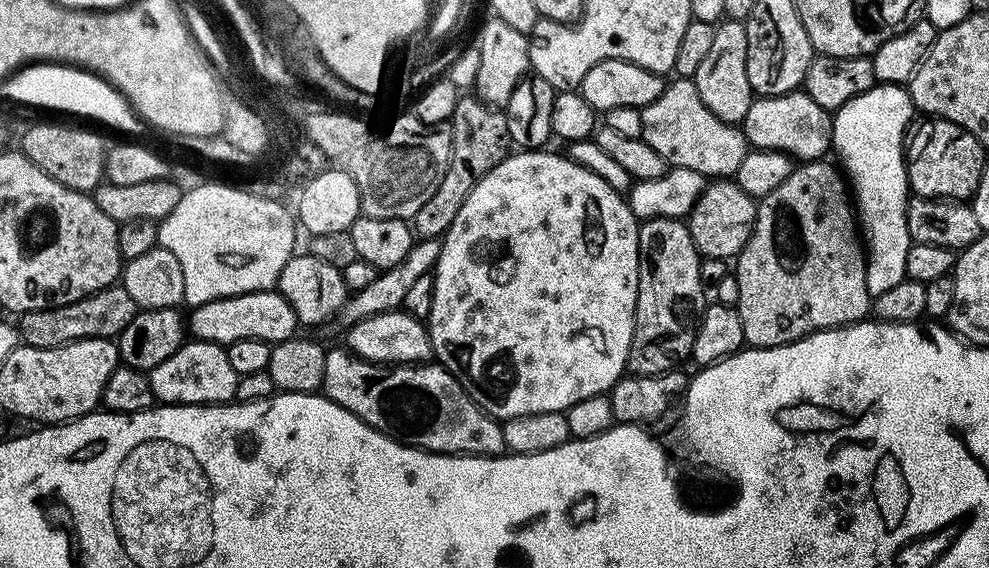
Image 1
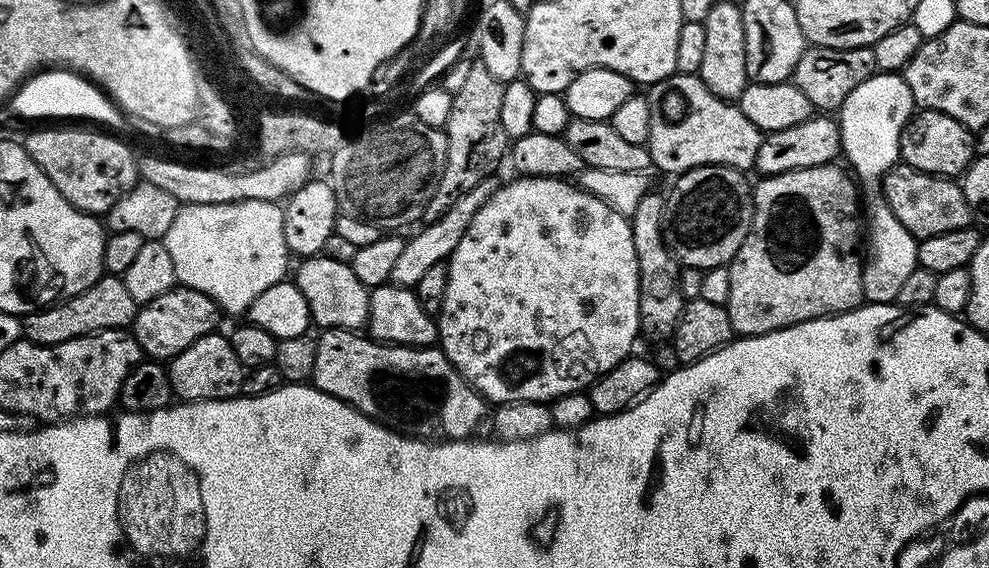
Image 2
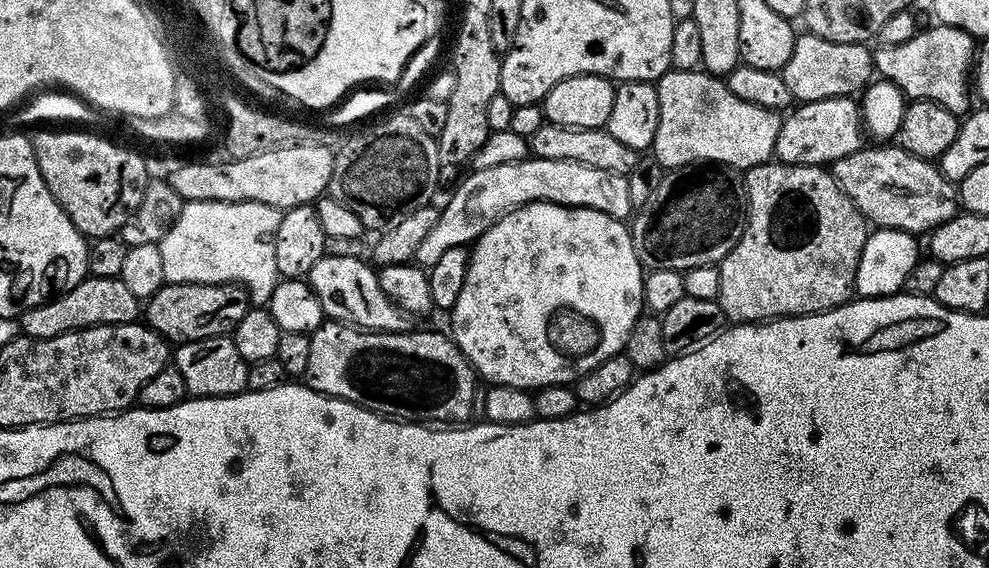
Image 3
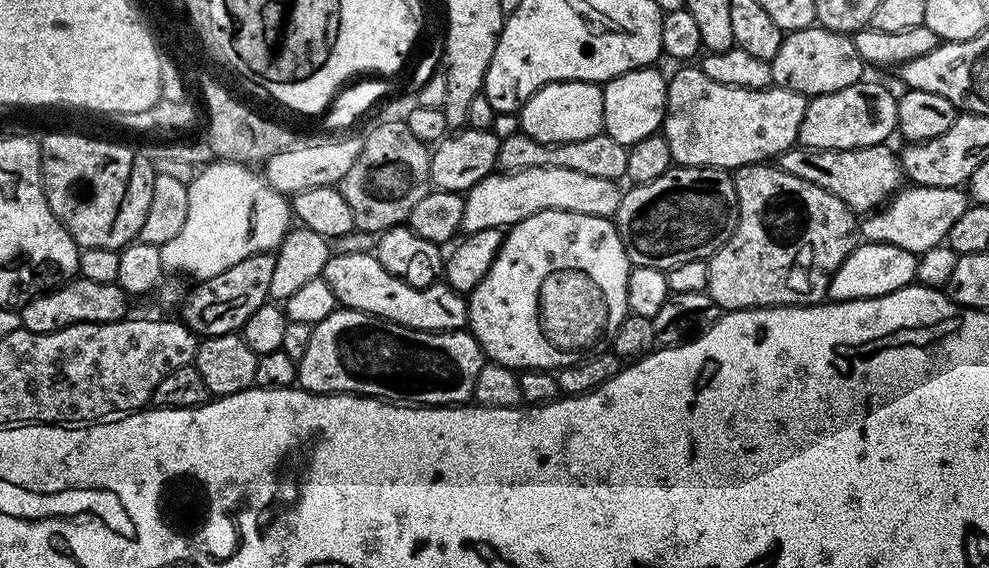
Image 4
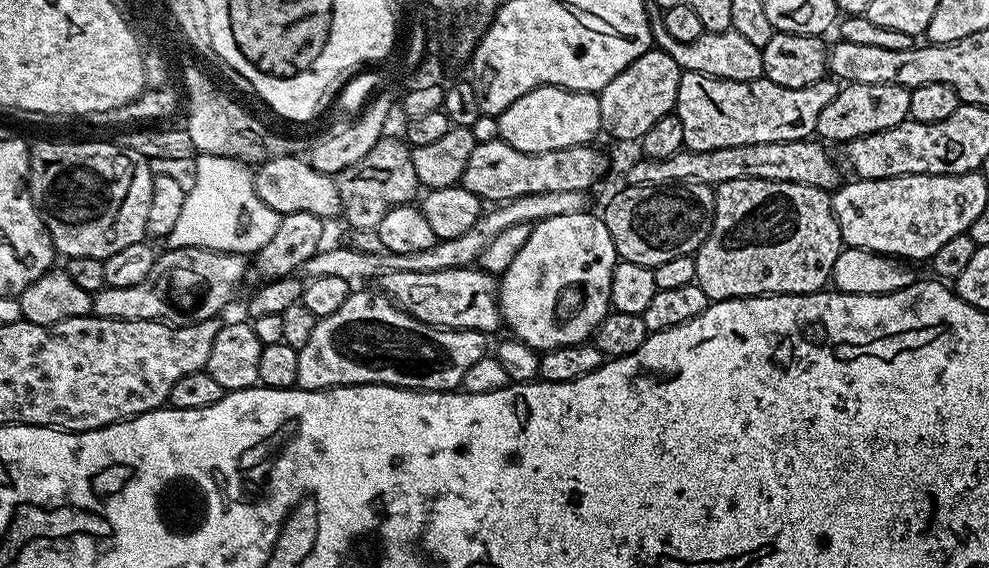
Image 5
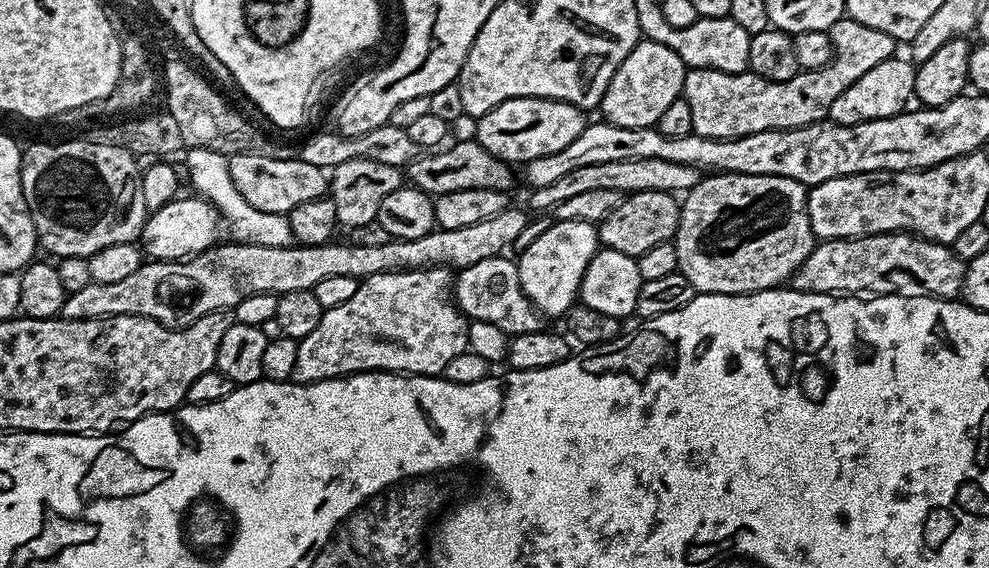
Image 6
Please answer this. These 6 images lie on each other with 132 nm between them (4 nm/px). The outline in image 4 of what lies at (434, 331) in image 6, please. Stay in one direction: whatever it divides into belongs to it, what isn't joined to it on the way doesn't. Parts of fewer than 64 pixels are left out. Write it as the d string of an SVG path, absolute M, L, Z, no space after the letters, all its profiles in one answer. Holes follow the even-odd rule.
M340 306L322 318L322 322L312 325L306 354L302 354L298 361L298 384L306 392L375 396L389 404L425 408L463 406L473 399L474 382L478 382L478 370L482 370L485 362L484 351L467 330L423 332L371 316L362 310Z

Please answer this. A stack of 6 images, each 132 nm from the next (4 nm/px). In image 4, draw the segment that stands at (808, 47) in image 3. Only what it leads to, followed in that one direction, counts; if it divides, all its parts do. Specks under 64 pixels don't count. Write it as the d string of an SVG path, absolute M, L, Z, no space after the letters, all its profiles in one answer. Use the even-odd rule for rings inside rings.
M819 26L787 33L782 46L778 46L778 54L774 54L770 63L775 87L794 90L809 98L846 90L846 86L854 86L866 76L866 57L858 54L855 39L843 32Z

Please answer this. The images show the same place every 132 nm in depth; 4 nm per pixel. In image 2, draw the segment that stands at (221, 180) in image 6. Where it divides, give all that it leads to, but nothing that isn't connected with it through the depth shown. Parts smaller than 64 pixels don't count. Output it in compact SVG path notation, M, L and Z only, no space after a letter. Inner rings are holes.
M243 200L229 204L186 204L179 209L162 243L174 262L177 285L202 290L220 307L221 313L247 313L249 306L269 286L285 279L290 272L290 253L284 233L284 209L279 203Z

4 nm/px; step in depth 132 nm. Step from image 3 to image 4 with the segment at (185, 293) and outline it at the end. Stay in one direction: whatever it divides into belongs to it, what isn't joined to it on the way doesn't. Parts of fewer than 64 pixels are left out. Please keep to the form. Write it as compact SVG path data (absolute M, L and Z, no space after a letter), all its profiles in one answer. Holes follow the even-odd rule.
M259 252L250 258L242 258L242 262L222 270L222 274L214 274L214 278L199 281L195 285L196 289L193 292L191 289L179 305L179 319L200 338L239 333L246 318L250 318L250 314L258 310L258 306L269 303L271 275L274 274L275 262L273 253Z

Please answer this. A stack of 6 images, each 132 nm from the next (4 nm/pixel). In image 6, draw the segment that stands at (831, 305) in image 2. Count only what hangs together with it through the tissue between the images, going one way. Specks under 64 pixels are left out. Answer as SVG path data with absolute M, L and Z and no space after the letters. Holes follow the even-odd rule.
M741 172L705 175L683 197L674 243L678 254L678 271L686 278L690 278L690 286L694 286L697 293L709 292L723 296L747 296L749 292L764 292L768 288L779 288L787 285L818 243L815 234L812 233L810 218L808 217L808 188L799 184L794 178L782 178L781 176L751 176Z

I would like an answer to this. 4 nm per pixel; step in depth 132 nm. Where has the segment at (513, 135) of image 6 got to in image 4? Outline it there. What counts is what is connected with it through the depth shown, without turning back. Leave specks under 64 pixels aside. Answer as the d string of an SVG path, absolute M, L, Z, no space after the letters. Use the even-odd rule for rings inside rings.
M556 80L542 86L520 107L520 131L543 144L582 142L582 138L601 135L604 130L603 93L603 87L591 80Z

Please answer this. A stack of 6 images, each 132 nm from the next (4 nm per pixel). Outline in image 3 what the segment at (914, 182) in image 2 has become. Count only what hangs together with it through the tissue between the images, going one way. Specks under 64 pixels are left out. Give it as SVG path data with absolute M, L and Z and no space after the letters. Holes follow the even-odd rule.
M862 146L854 154L838 158L830 165L830 171L846 198L858 206L869 225L927 234L956 216L957 185L947 180L933 161L918 158L899 146L868 147Z

